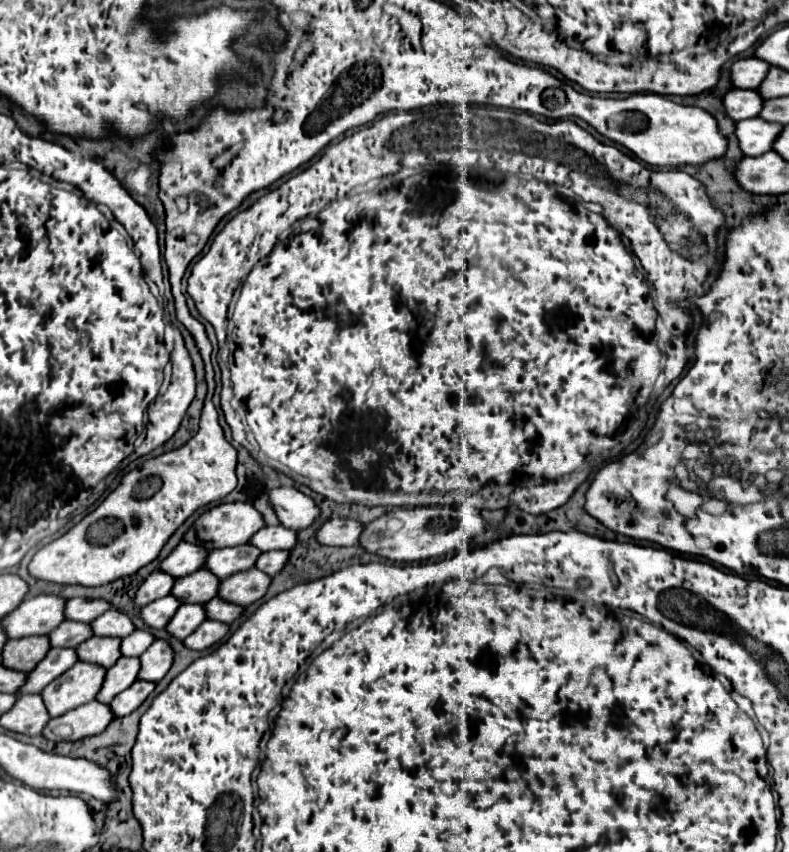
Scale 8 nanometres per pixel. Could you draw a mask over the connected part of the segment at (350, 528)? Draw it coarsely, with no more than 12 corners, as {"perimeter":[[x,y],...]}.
{"perimeter":[[332,518],[316,530],[322,546],[354,546],[364,526]]}

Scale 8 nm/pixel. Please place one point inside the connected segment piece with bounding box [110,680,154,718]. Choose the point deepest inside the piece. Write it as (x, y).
(126, 702)

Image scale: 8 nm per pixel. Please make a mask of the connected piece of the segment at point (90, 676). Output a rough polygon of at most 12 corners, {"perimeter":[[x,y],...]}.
{"perimeter":[[78,662],[42,690],[52,718],[96,698],[106,670]]}

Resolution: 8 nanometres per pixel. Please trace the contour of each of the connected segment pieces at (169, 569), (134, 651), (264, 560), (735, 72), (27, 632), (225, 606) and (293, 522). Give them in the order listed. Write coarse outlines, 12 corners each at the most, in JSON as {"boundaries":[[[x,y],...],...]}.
{"boundaries":[[[180,542],[158,566],[172,578],[202,568],[208,552]],[[134,630],[120,642],[122,656],[136,658],[152,642],[150,632]],[[264,552],[256,560],[256,568],[268,576],[282,570],[288,552]],[[758,58],[736,60],[734,88],[756,90],[770,66]],[[56,596],[24,598],[2,628],[10,638],[48,636],[62,620]],[[218,596],[206,602],[206,618],[224,624],[242,614],[240,606]],[[278,486],[268,498],[280,524],[302,530],[318,508],[296,488]]]}

